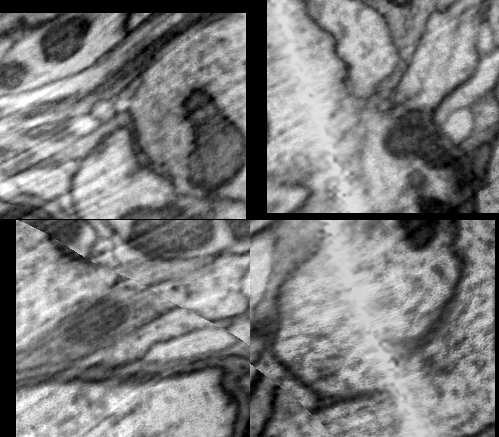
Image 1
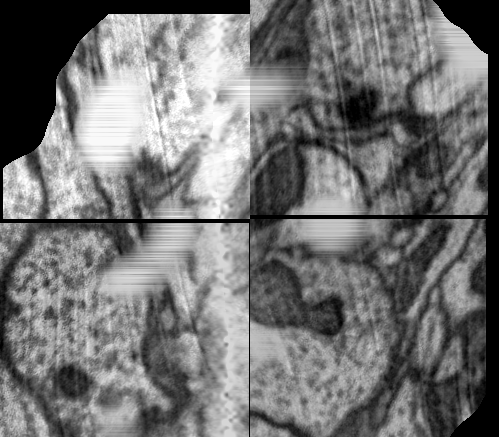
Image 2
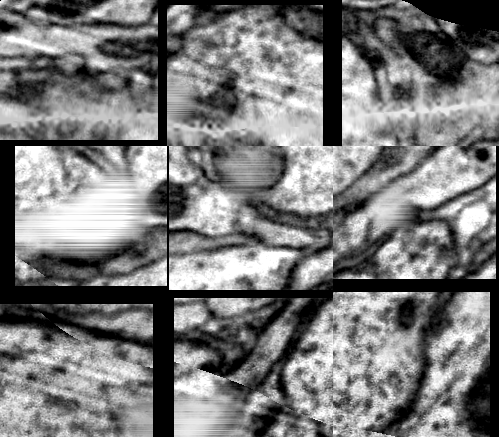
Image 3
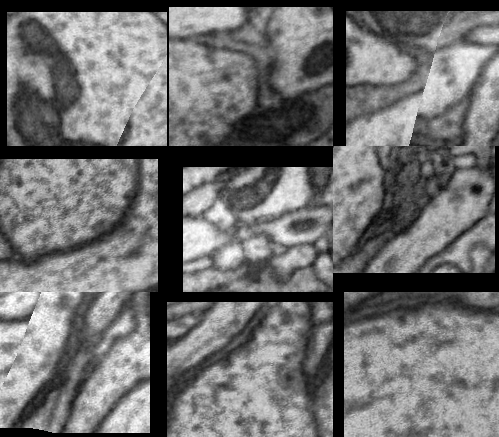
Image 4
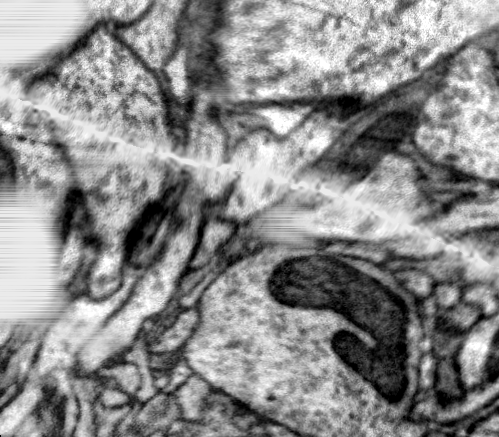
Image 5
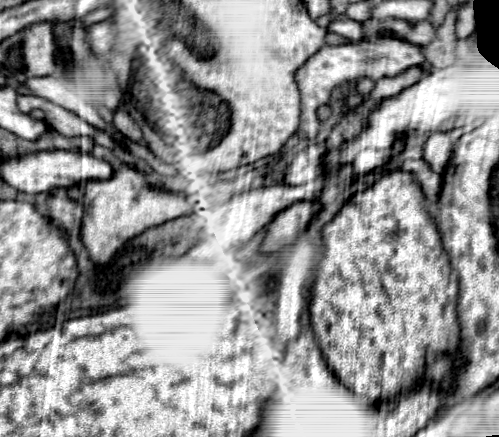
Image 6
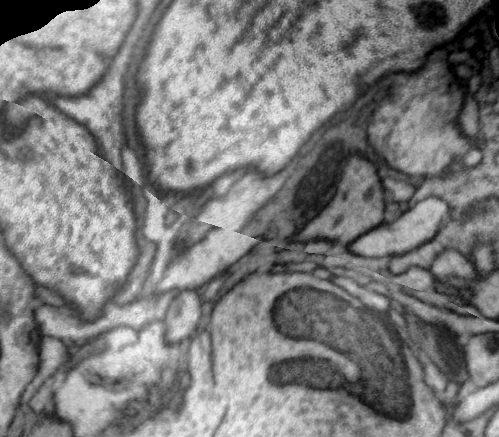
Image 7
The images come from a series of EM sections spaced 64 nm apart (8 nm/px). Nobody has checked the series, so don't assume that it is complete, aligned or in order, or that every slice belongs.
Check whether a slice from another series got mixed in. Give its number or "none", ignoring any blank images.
none

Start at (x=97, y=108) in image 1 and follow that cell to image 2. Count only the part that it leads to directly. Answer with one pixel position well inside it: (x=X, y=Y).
(x=387, y=257)

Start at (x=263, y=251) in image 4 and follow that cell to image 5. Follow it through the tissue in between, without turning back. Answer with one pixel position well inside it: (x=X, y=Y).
(x=488, y=344)

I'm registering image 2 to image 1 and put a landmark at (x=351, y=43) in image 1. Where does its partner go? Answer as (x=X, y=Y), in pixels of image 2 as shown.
(x=258, y=428)

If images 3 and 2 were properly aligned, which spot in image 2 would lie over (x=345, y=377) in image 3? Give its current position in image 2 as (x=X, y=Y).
(x=58, y=295)

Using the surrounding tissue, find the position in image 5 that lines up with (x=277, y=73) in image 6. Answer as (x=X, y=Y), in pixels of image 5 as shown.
(x=234, y=328)

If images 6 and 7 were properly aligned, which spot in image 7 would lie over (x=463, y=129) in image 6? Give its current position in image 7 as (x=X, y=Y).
(x=42, y=380)

